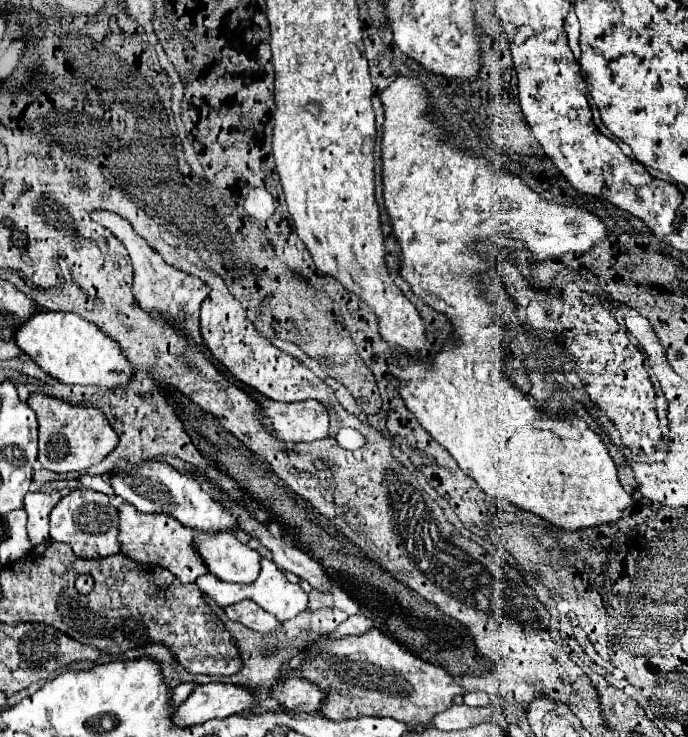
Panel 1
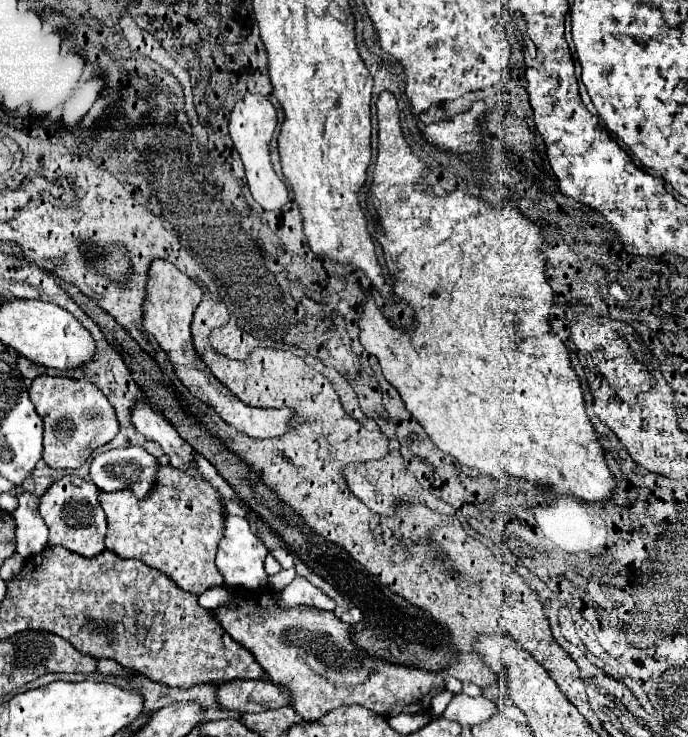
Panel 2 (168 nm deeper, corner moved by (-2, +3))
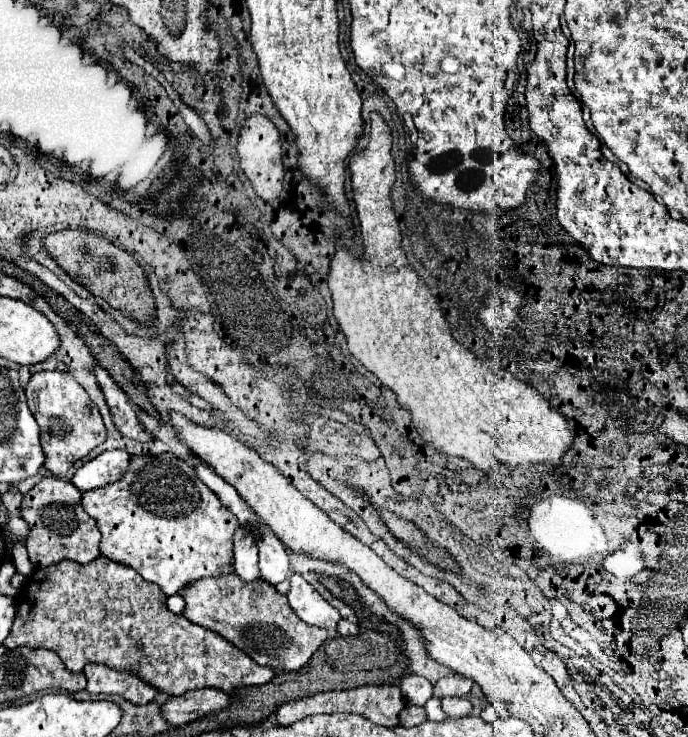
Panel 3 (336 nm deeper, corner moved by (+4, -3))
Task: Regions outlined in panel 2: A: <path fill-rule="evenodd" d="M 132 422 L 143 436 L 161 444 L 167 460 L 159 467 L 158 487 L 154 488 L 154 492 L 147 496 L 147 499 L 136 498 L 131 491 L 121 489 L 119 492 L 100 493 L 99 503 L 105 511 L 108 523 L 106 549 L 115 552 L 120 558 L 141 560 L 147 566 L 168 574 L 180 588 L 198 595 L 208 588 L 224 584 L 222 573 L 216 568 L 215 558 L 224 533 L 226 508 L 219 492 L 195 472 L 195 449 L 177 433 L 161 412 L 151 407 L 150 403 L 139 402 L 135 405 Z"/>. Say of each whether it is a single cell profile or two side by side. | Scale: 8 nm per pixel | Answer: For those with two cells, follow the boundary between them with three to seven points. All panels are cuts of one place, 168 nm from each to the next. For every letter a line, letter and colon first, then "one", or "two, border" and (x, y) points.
A: two, border (165, 461), (180, 471), (194, 470)

